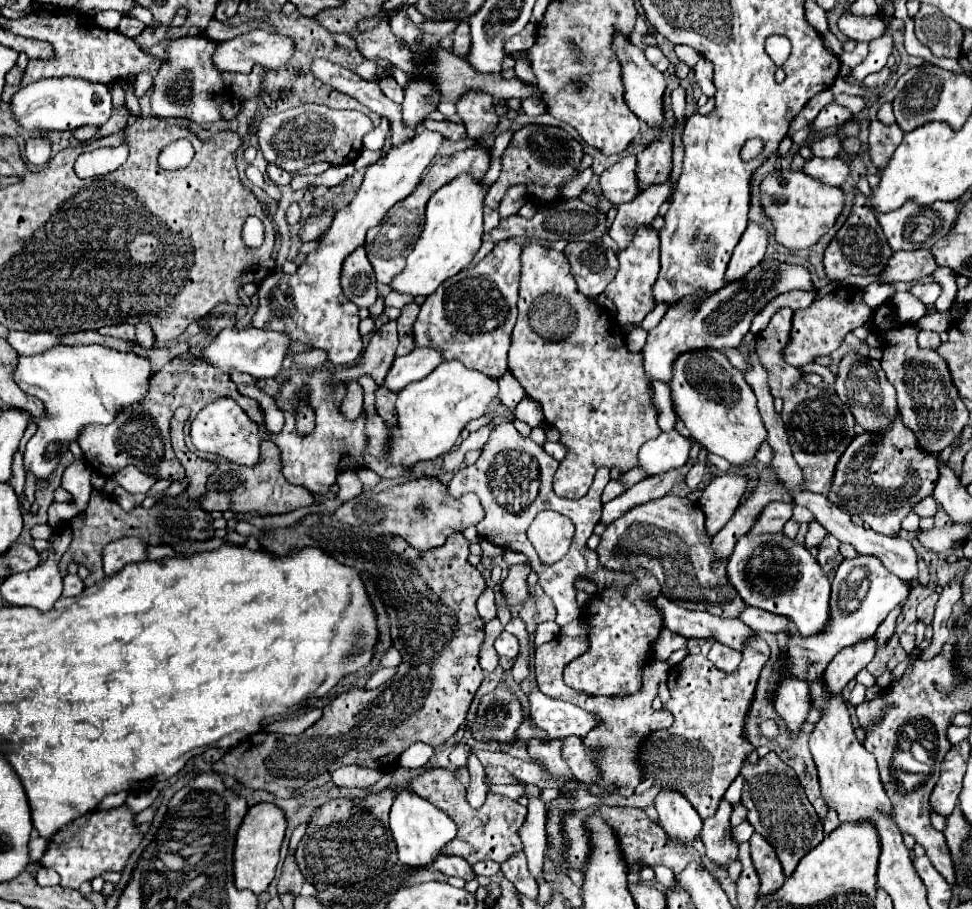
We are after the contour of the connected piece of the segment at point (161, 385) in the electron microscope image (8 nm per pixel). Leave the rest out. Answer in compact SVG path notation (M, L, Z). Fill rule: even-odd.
M181 354L173 358L169 364L165 364L159 372L155 372L155 382L151 382L147 402L141 402L131 410L123 410L123 414L119 414L119 418L115 418L115 422L109 426L87 426L87 430L83 430L83 434L79 436L79 446L91 470L95 470L105 478L109 478L109 474L115 474L115 470L133 464L143 474L151 474L157 480L181 482L185 478L185 470L171 448L169 420L179 406L189 406L191 418L195 418L195 414L203 406L207 406L211 398L219 398L219 396L233 396L237 404L253 420L263 420L259 402L241 396L229 374L217 370L205 360L195 358L193 354Z

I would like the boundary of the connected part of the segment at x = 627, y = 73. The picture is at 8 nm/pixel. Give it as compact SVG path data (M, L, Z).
M615 32L613 36L613 52L621 64L623 70L623 86L625 86L625 102L629 106L629 110L633 114L637 114L637 118L645 120L649 126L653 128L661 128L663 122L663 92L665 92L665 78L663 74L651 64L647 62L643 50L639 46L635 46L629 38L625 38L623 34Z

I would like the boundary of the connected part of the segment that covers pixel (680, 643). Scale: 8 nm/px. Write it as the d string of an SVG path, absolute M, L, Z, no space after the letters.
M663 628L651 644L651 654L659 660L667 660L671 656L671 652L675 652L679 648L685 648L685 642L687 640L683 636L677 636L677 634L669 632L667 628Z

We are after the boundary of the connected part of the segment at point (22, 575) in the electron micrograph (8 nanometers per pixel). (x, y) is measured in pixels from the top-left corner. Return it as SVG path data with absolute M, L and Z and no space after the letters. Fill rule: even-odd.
M65 528L61 534L51 538L51 542L49 542L51 544L49 546L49 558L47 558L45 564L33 568L31 572L19 572L19 574L13 574L13 576L5 578L5 582L1 584L3 600L7 604L11 604L11 606L31 606L31 608L37 608L39 612L51 610L53 604L59 600L61 590L63 590L63 578L59 576L57 562L63 556L63 552L69 548L69 542L71 542L71 530Z

